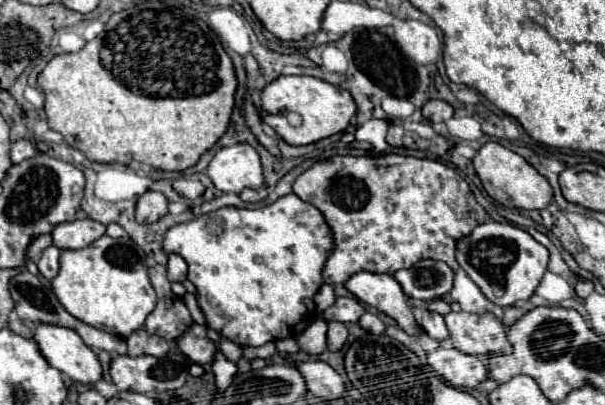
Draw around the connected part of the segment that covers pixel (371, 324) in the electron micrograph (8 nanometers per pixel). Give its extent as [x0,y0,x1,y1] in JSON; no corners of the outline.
[358,313,384,335]

